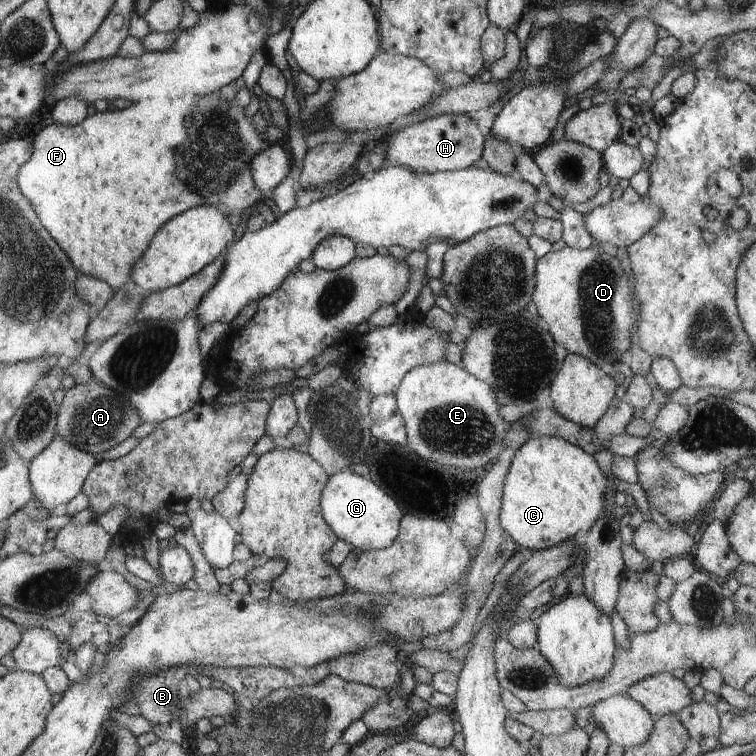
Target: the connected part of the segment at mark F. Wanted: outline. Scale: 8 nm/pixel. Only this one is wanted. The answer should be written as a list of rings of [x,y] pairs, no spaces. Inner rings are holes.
[[[215,91],[204,96],[190,95],[184,96],[184,98],[164,98],[164,100],[144,98],[142,102],[130,104],[126,110],[96,111],[95,114],[88,115],[86,120],[73,127],[52,124],[41,130],[34,139],[35,153],[18,171],[19,189],[31,202],[42,226],[48,230],[60,246],[64,246],[64,250],[68,250],[67,257],[72,258],[72,262],[76,262],[76,266],[80,266],[80,273],[107,282],[108,286],[115,289],[122,288],[128,282],[132,282],[132,266],[147,252],[152,239],[159,232],[158,228],[160,226],[163,228],[177,214],[204,205],[218,206],[242,213],[246,208],[251,208],[263,199],[261,190],[258,190],[252,178],[251,161],[260,150],[269,146],[270,143],[265,140],[268,133],[260,133],[254,126],[252,118],[240,116],[242,112],[244,112],[244,107],[240,106],[235,99],[228,102],[220,96],[219,91]]]

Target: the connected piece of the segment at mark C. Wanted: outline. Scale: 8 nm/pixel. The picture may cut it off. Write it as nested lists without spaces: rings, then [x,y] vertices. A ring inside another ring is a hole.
[[[532,436],[516,452],[504,478],[500,526],[523,549],[539,551],[552,548],[563,540],[574,538],[581,530],[588,532],[600,520],[608,506],[607,488],[607,476],[598,468],[593,455],[583,447],[552,436]]]

